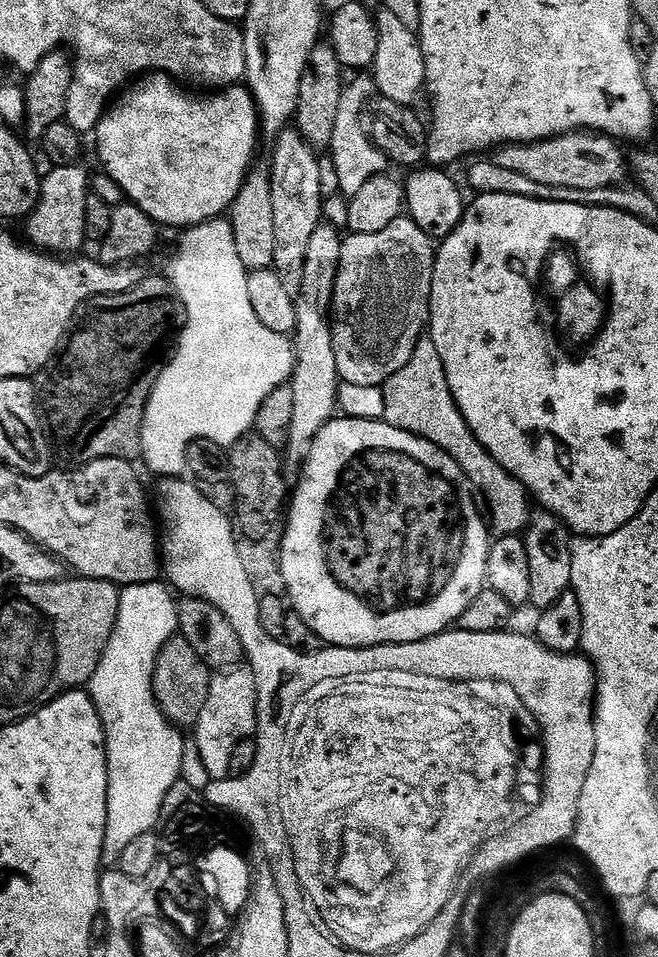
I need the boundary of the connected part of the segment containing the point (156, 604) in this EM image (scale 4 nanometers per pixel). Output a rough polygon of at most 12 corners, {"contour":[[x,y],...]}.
{"contour":[[167,583],[127,585],[90,681],[108,755],[100,860],[159,825],[186,740],[154,688]]}

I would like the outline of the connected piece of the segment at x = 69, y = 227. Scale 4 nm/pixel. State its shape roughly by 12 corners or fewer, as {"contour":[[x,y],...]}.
{"contour":[[76,164],[43,177],[26,217],[29,241],[79,253],[89,173]]}

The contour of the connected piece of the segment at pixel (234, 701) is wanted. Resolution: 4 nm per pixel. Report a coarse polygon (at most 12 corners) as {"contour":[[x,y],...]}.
{"contour":[[240,666],[215,673],[194,743],[212,780],[255,735],[257,680]]}

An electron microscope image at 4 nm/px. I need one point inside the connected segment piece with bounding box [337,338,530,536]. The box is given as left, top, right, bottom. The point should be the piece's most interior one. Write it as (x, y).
(418, 399)

